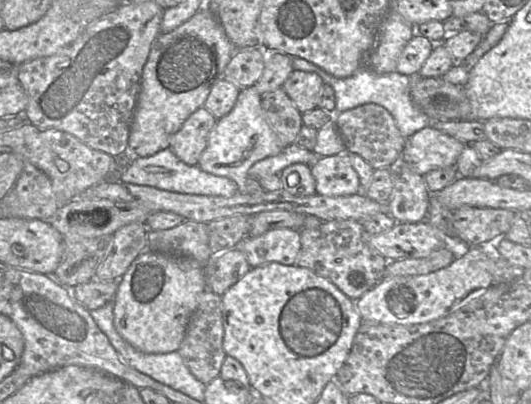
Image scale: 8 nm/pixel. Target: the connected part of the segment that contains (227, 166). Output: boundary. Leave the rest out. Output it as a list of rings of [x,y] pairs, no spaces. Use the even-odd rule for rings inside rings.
[[[255,85],[241,88],[232,110],[218,119],[209,133],[206,148],[197,164],[207,173],[224,176],[234,181],[241,194],[247,194],[246,180],[249,168],[255,162],[275,156],[283,150],[264,117],[261,101],[262,95]]]

